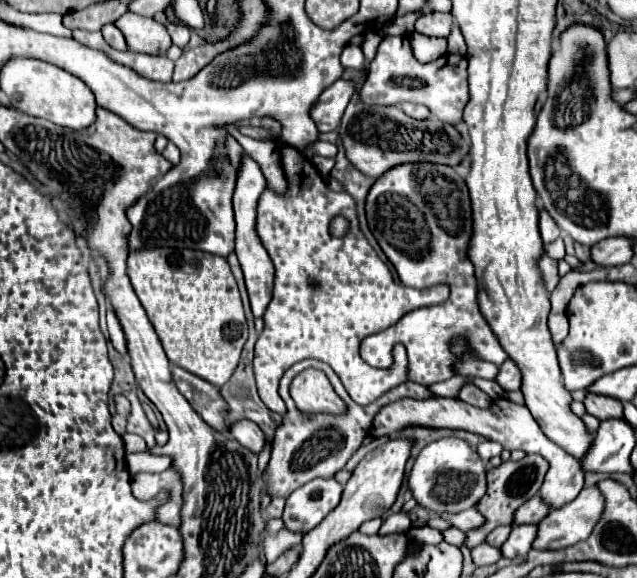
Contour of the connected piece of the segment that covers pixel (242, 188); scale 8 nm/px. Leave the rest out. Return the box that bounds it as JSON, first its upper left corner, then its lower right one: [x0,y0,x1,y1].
[232,153,274,317]

